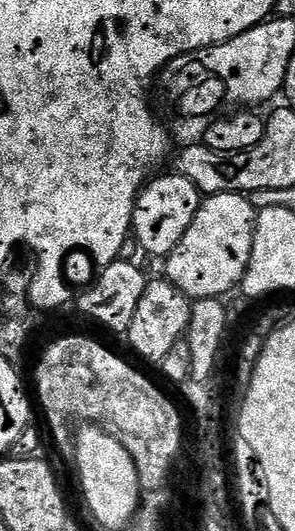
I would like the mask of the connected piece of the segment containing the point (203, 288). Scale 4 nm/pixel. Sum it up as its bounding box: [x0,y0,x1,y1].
[163,192,257,300]

